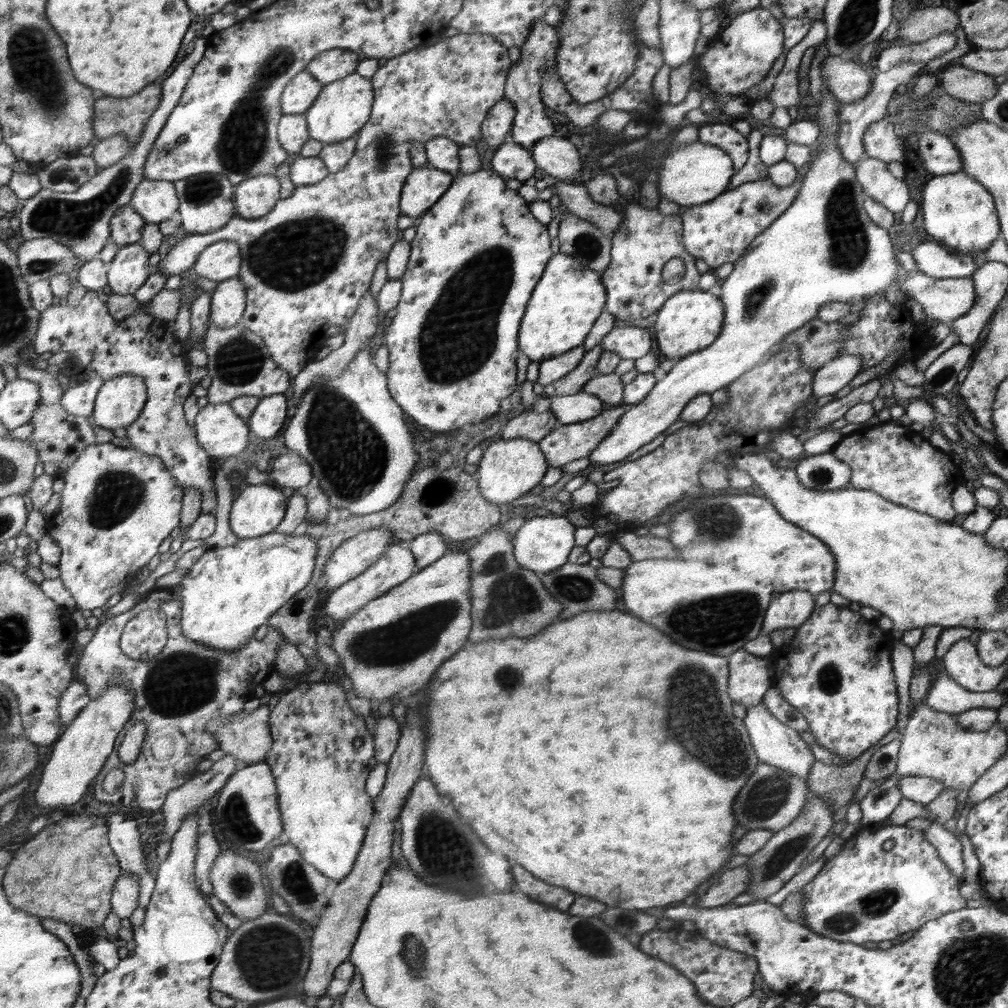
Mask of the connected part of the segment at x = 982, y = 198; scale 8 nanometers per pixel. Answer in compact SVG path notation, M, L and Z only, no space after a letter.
M963 170L959 173L934 175L928 181L922 202L923 228L934 240L953 252L972 254L973 251L986 250L1001 234L1002 224L998 224L998 211L991 191Z

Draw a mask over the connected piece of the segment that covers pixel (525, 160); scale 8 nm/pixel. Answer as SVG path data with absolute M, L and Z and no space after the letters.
M514 142L501 145L494 154L491 164L492 170L496 173L523 182L533 176L538 167L531 152Z

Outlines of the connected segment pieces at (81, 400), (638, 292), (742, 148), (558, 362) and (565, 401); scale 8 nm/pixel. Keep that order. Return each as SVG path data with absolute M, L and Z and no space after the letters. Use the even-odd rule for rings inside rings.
M93 376L88 382L65 391L61 403L68 412L76 416L93 415L101 388L107 383L102 376Z
M630 203L623 213L623 226L615 232L614 246L611 249L612 261L607 270L604 270L603 281L607 288L607 309L616 317L617 323L628 323L636 318L646 318L658 312L670 297L683 291L694 291L699 289L700 272L695 265L696 258L693 257L684 246L683 241L683 217L682 213L675 215L662 215L657 209L646 209L639 203ZM672 258L682 258L686 271L683 279L676 284L662 281L661 272L664 264Z
M711 122L709 125L698 129L699 142L712 144L726 151L737 164L736 170L740 170L748 160L749 143L731 124Z
M577 346L576 350L569 350L568 354L561 354L560 358L550 357L546 361L541 361L536 385L545 387L558 381L559 378L566 377L585 356L584 347Z
M580 391L576 394L556 396L549 400L549 409L558 419L558 426L590 421L602 413L602 402L595 394Z

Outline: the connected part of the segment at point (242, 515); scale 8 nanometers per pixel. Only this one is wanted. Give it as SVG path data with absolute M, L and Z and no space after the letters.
M245 484L231 510L231 529L240 540L263 537L283 522L286 496L270 484Z

